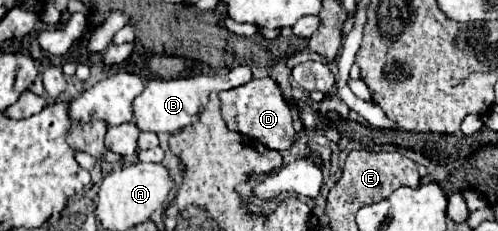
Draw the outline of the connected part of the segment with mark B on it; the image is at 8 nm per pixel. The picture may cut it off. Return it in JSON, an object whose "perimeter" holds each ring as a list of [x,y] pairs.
{"perimeter":[[[247,65],[231,69],[227,75],[195,75],[195,77],[181,77],[181,79],[151,79],[145,91],[133,101],[135,109],[135,125],[141,131],[153,133],[175,133],[187,125],[199,121],[199,113],[209,103],[209,95],[213,91],[227,91],[251,81],[251,69]]]}

